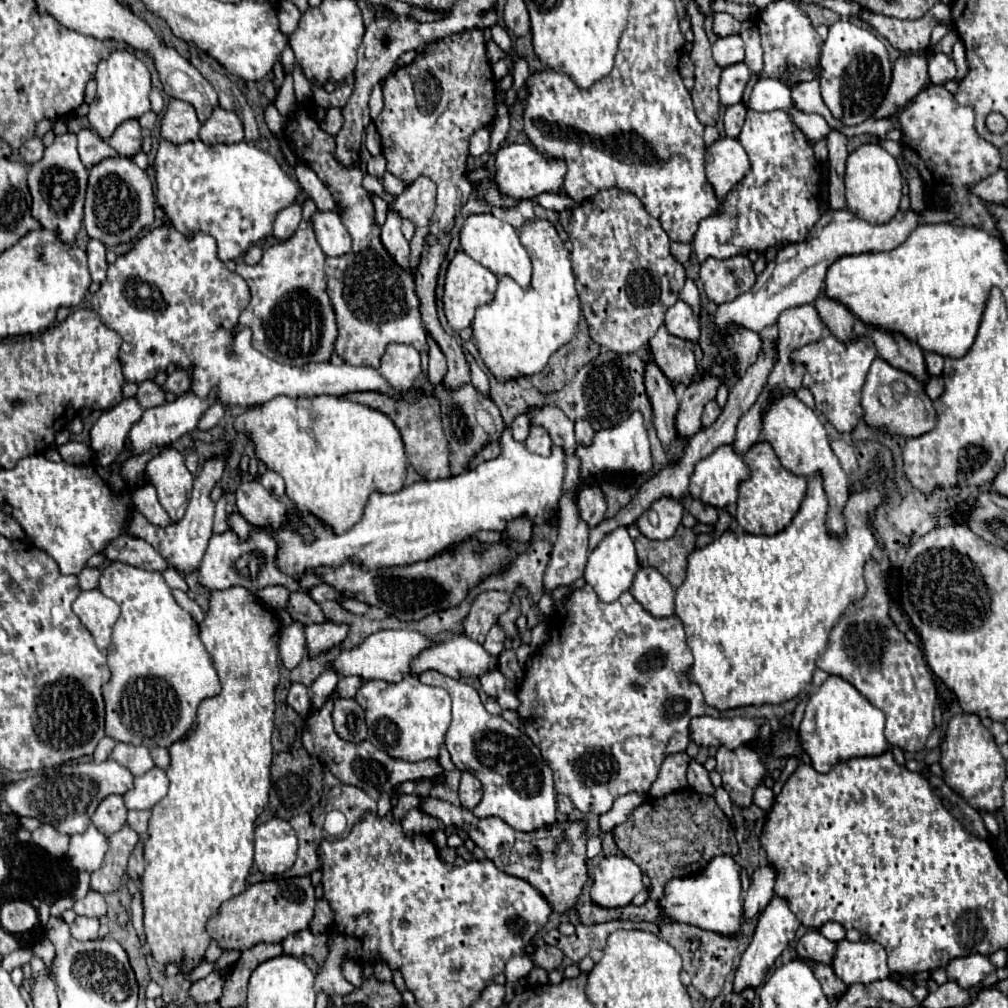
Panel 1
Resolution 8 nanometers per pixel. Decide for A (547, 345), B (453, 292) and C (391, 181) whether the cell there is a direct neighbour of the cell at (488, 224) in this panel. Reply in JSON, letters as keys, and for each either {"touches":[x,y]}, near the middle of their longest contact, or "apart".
{"A":{"touches":[530,263]},"B":{"touches":[479,263]},"C":"apart"}

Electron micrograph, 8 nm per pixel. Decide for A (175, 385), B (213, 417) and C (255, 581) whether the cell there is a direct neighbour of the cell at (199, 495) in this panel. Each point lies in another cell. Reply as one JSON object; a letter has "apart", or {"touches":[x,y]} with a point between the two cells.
{"A":"apart","B":"apart","C":{"touches":[205,551]}}

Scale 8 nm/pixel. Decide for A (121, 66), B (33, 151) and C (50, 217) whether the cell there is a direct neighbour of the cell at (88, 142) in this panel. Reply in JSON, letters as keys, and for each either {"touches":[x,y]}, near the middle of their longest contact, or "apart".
{"A":{"touches":[97,134]},"B":"apart","C":{"touches":[79,155]}}

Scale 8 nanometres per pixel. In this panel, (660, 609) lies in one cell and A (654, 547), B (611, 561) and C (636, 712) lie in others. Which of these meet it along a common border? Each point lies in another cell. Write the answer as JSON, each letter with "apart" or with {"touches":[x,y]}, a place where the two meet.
{"A":{"touches":[661,574]},"B":{"touches":[633,577]},"C":{"touches":[648,610]}}

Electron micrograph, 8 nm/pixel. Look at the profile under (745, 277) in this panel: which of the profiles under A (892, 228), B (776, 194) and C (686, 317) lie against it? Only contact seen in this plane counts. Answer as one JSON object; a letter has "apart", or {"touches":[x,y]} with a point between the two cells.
{"A":{"touches":[740,294]},"B":{"touches":[722,259]},"C":"apart"}

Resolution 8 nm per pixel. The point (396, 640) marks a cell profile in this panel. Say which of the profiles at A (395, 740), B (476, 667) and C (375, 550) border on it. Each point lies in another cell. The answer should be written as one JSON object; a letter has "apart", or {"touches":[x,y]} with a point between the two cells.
{"A":{"touches":[389,680]},"B":{"touches":[418,654]},"C":"apart"}

